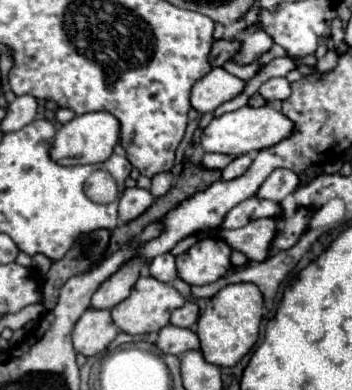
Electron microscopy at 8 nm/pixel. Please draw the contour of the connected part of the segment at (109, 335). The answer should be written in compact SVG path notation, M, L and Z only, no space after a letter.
M86 310L74 326L74 348L84 356L96 356L118 336L110 310Z

